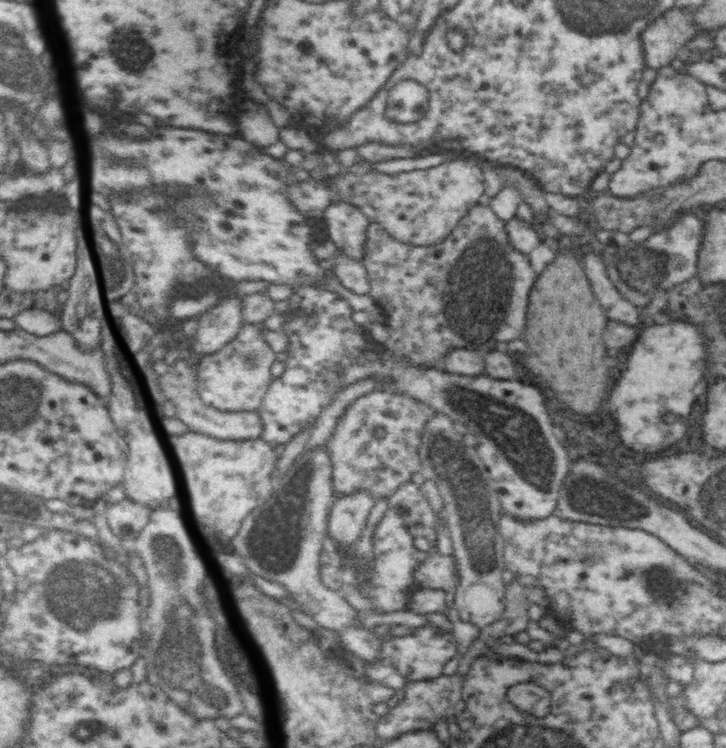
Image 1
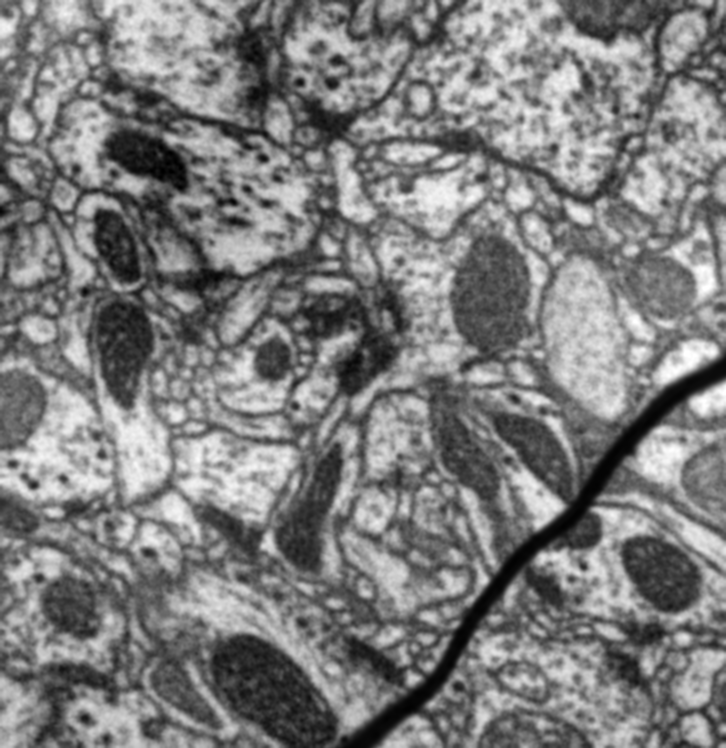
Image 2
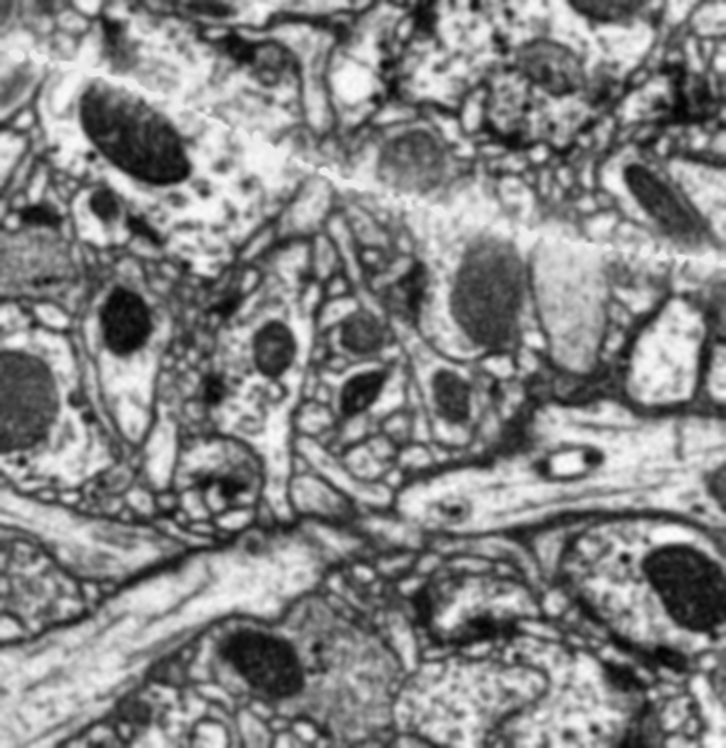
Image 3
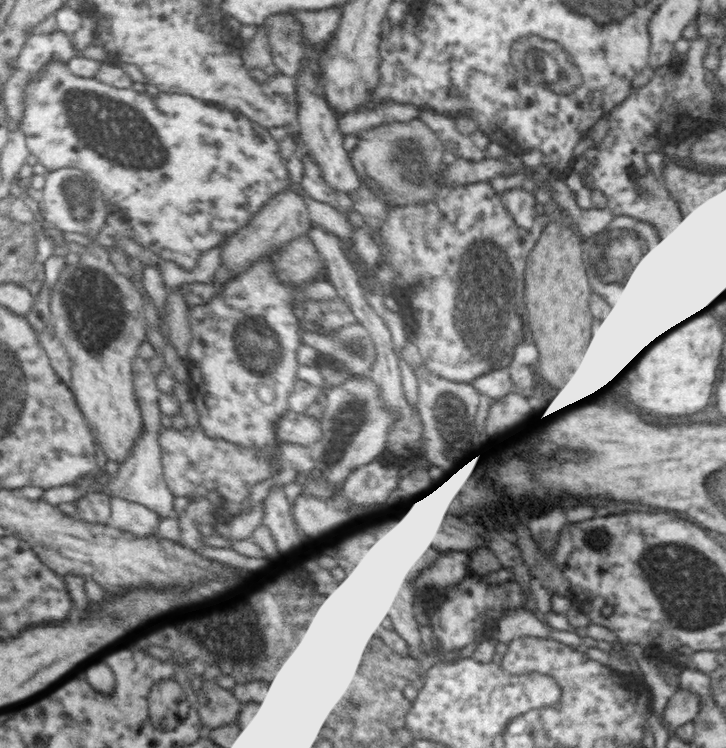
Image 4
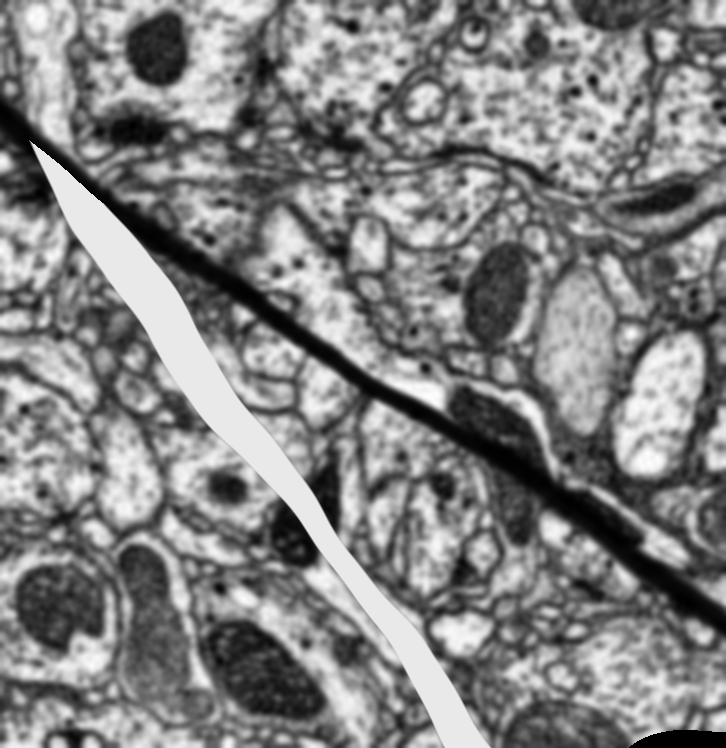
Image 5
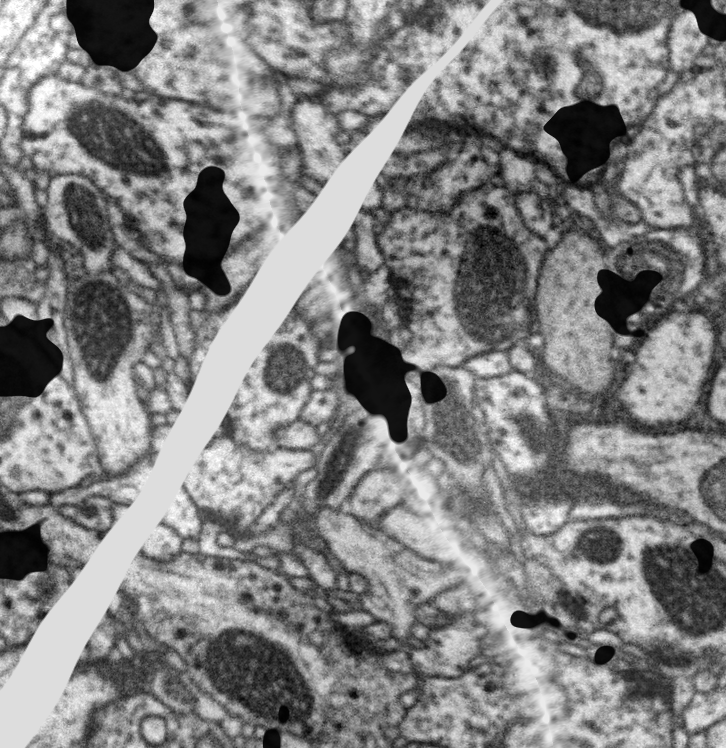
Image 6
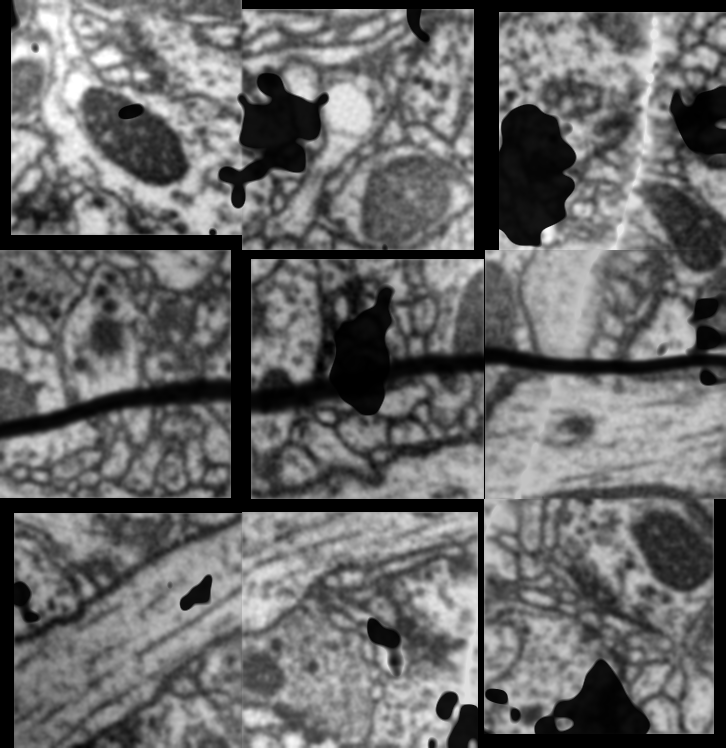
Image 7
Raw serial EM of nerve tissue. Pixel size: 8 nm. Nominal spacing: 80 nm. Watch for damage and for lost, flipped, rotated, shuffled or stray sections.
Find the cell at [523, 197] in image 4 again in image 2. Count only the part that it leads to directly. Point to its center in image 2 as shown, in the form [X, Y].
[536, 232]

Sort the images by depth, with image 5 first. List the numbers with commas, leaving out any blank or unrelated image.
5, 1, 2, 6, 4, 3, 7

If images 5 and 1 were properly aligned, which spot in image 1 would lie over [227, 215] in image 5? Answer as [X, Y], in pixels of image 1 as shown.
[212, 209]

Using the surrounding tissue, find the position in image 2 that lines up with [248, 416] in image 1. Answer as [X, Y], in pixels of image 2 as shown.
[269, 419]

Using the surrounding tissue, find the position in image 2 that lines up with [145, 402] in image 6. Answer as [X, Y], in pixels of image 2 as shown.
[165, 412]

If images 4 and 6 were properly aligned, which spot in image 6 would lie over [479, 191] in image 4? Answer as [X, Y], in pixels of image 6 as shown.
[488, 186]

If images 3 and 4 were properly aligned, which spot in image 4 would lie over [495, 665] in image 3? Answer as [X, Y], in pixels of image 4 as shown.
[502, 668]

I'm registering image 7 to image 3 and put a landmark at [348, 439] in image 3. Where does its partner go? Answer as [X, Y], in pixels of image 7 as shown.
[346, 420]

